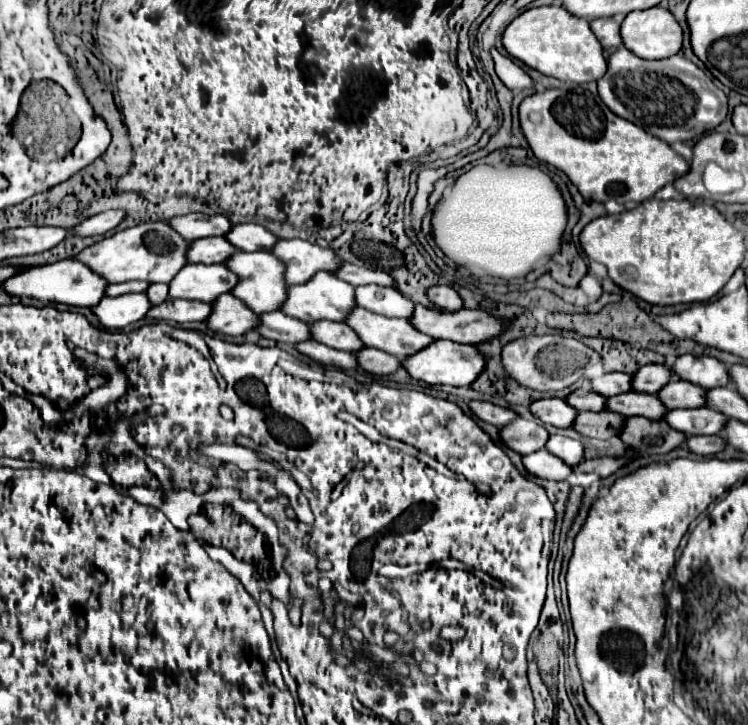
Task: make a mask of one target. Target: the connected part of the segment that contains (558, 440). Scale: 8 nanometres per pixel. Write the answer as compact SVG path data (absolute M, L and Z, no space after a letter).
M551 435L547 445L545 445L545 449L551 451L553 455L557 455L559 459L563 459L571 467L577 467L585 459L585 447L583 447L583 443L577 441L577 439L563 437L563 435Z

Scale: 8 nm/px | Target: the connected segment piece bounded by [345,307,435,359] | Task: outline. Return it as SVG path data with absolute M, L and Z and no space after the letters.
M355 307L345 323L355 329L359 339L367 347L381 349L399 359L415 355L415 351L421 351L423 347L427 347L427 343L435 341L429 335L415 331L415 327L411 327L411 321L407 319L389 319L365 311L363 307Z

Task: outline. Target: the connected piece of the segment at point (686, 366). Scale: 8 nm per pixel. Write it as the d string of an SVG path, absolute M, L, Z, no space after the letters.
M683 355L675 361L673 371L681 379L687 379L705 389L727 387L731 383L727 365L723 365L719 359L707 357L707 355Z

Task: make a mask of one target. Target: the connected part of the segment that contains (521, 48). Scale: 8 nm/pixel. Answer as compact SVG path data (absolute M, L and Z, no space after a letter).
M561 5L533 7L523 11L505 29L503 45L515 59L541 71L543 75L551 75L561 81L591 83L599 81L607 71L603 47L599 45L599 39L591 31L589 21L567 13L567 9Z

